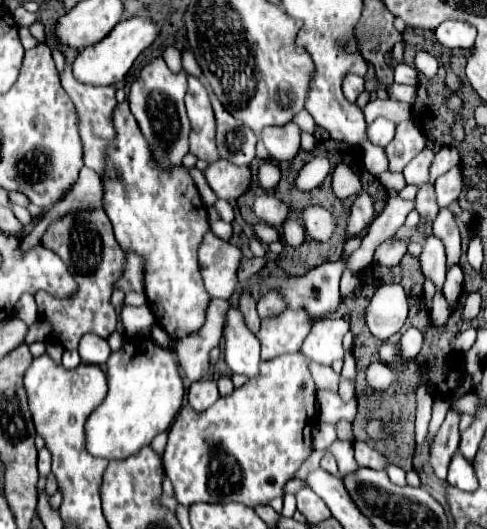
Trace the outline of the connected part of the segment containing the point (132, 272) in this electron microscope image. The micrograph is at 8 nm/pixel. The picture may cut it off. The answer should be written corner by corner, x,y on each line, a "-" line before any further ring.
125,251
125,267
121,277
115,281
115,289
121,289
125,293
137,291
143,293
145,287
145,267
141,255
135,255
135,251

